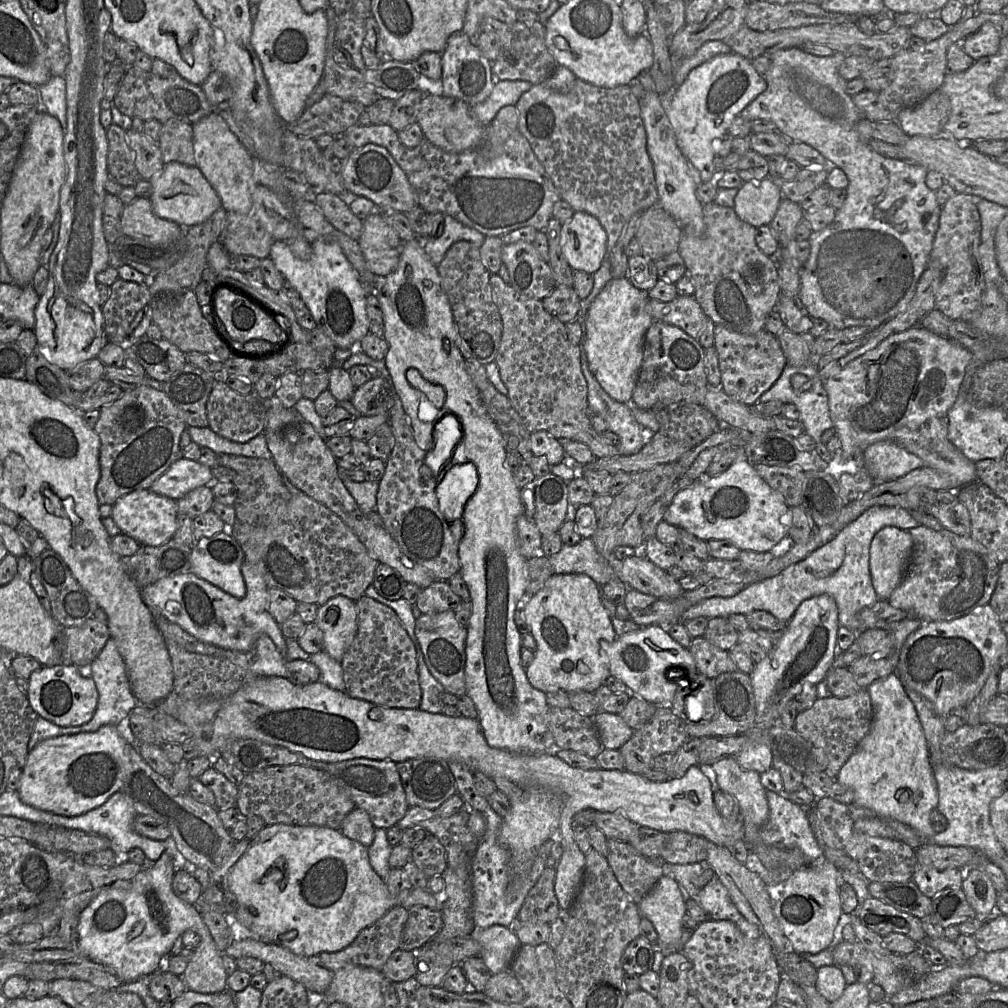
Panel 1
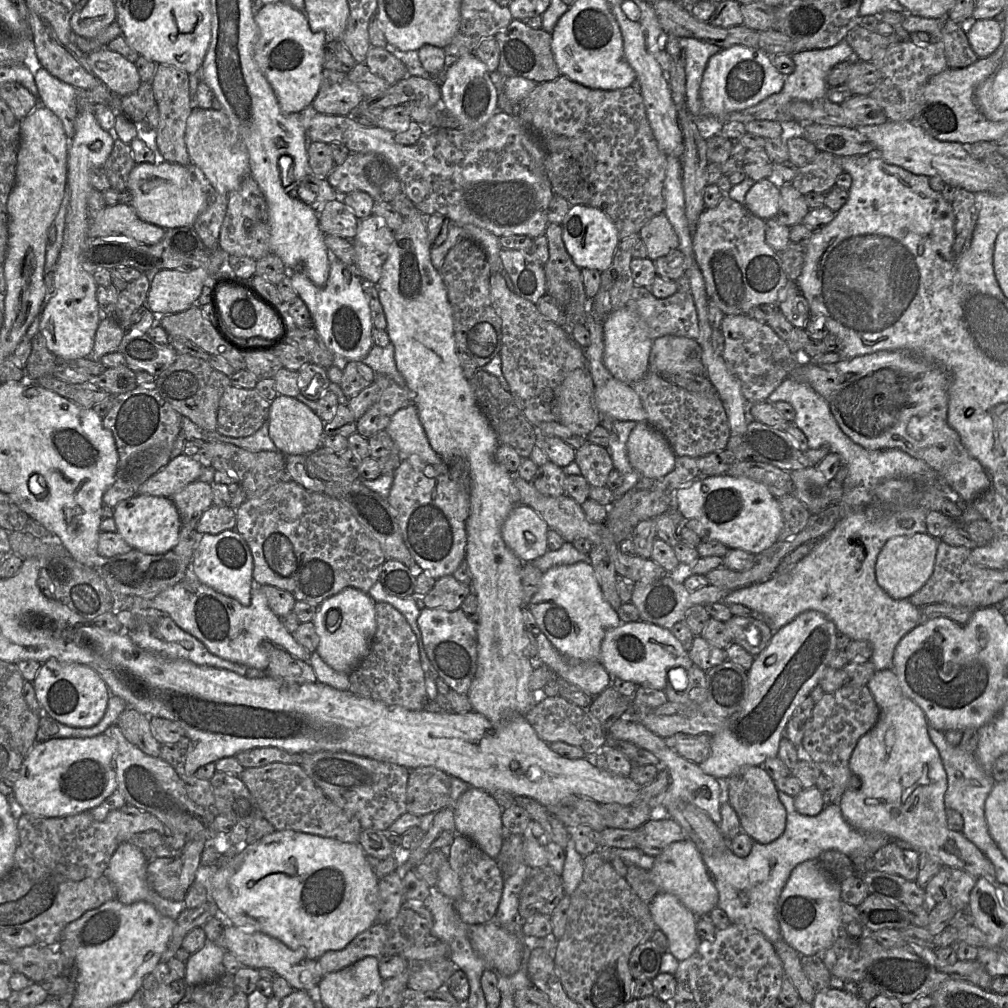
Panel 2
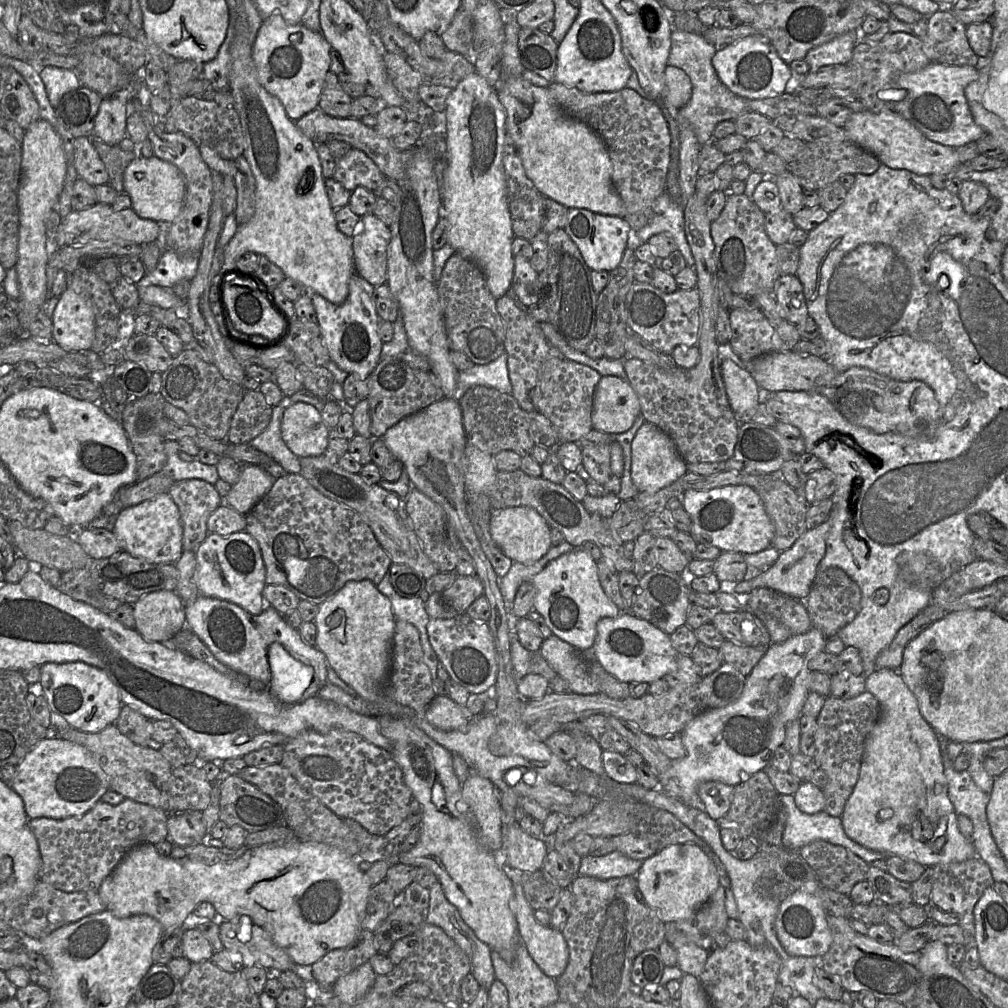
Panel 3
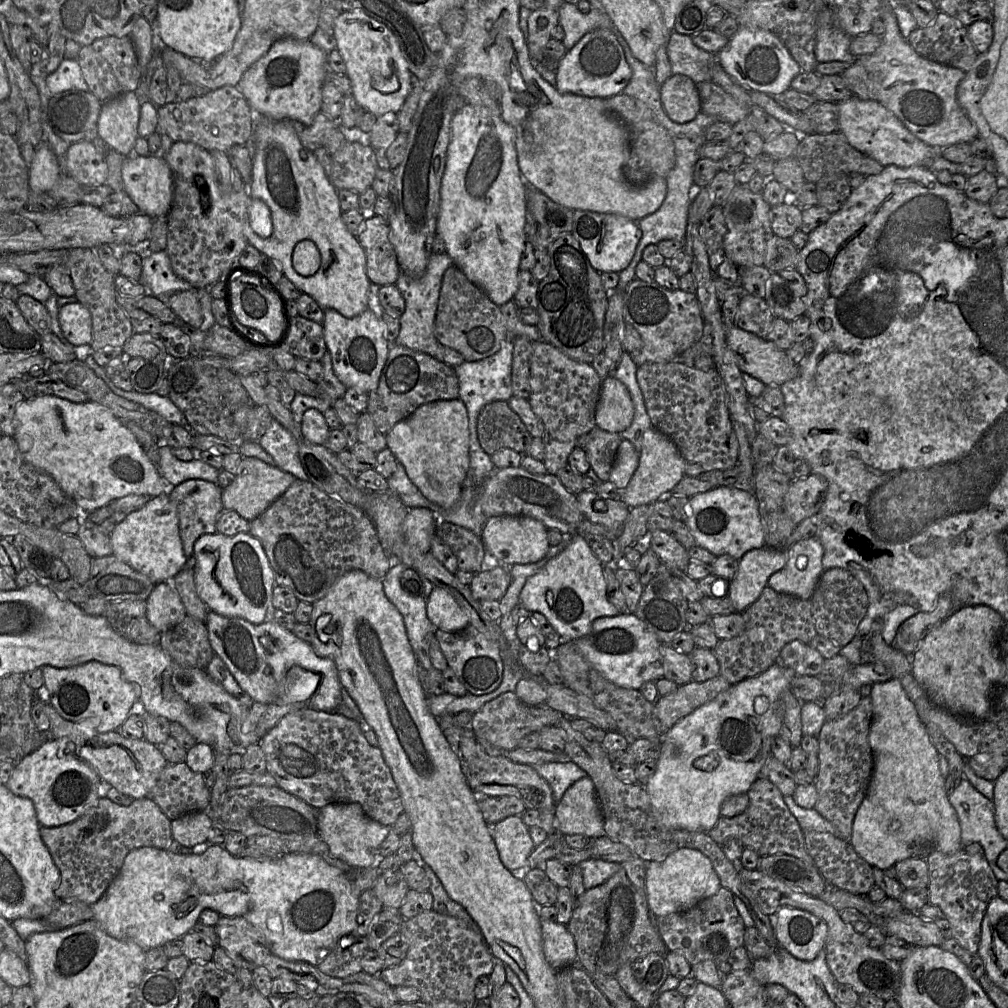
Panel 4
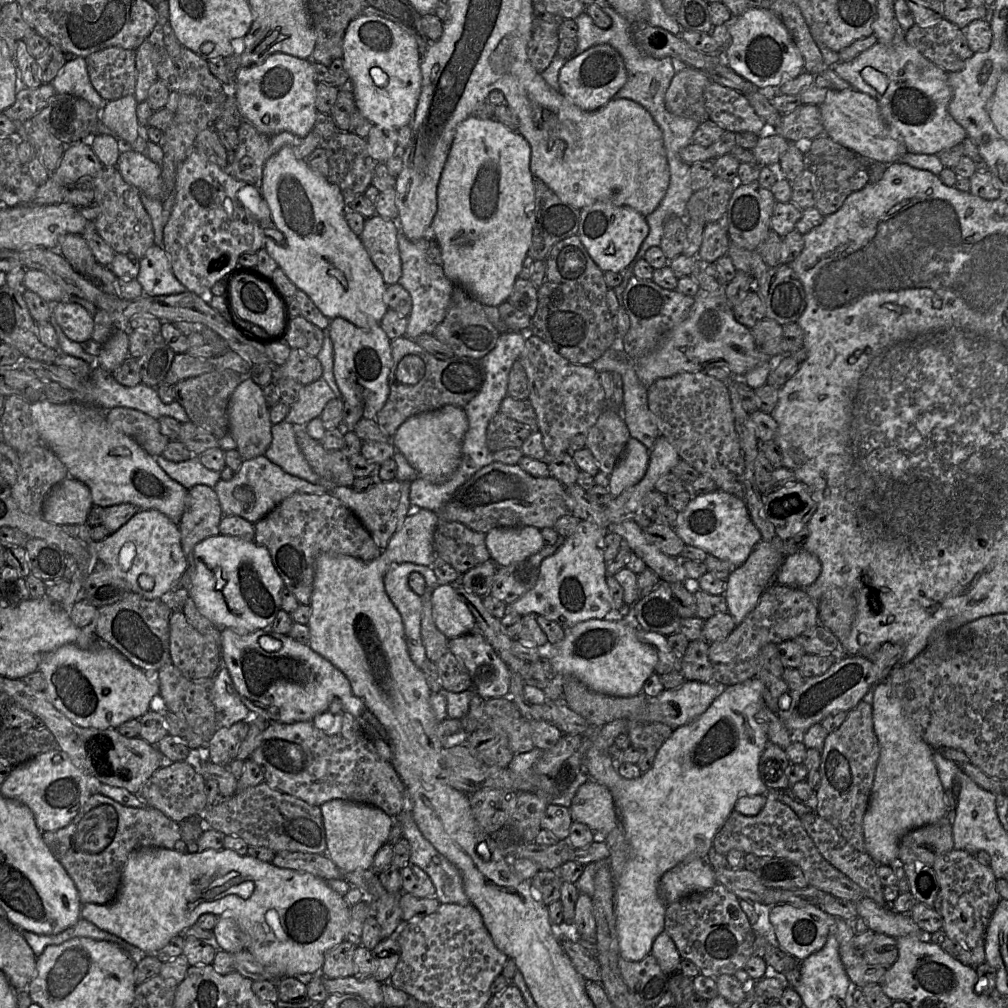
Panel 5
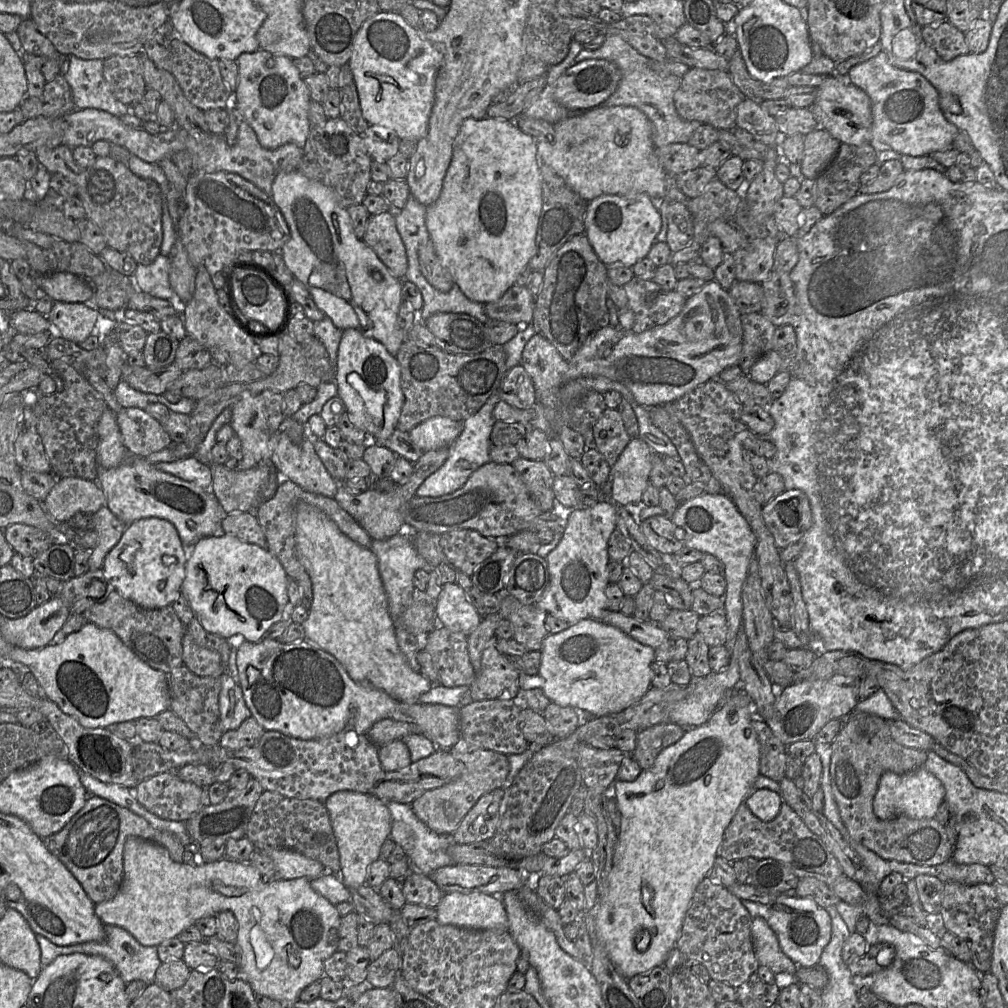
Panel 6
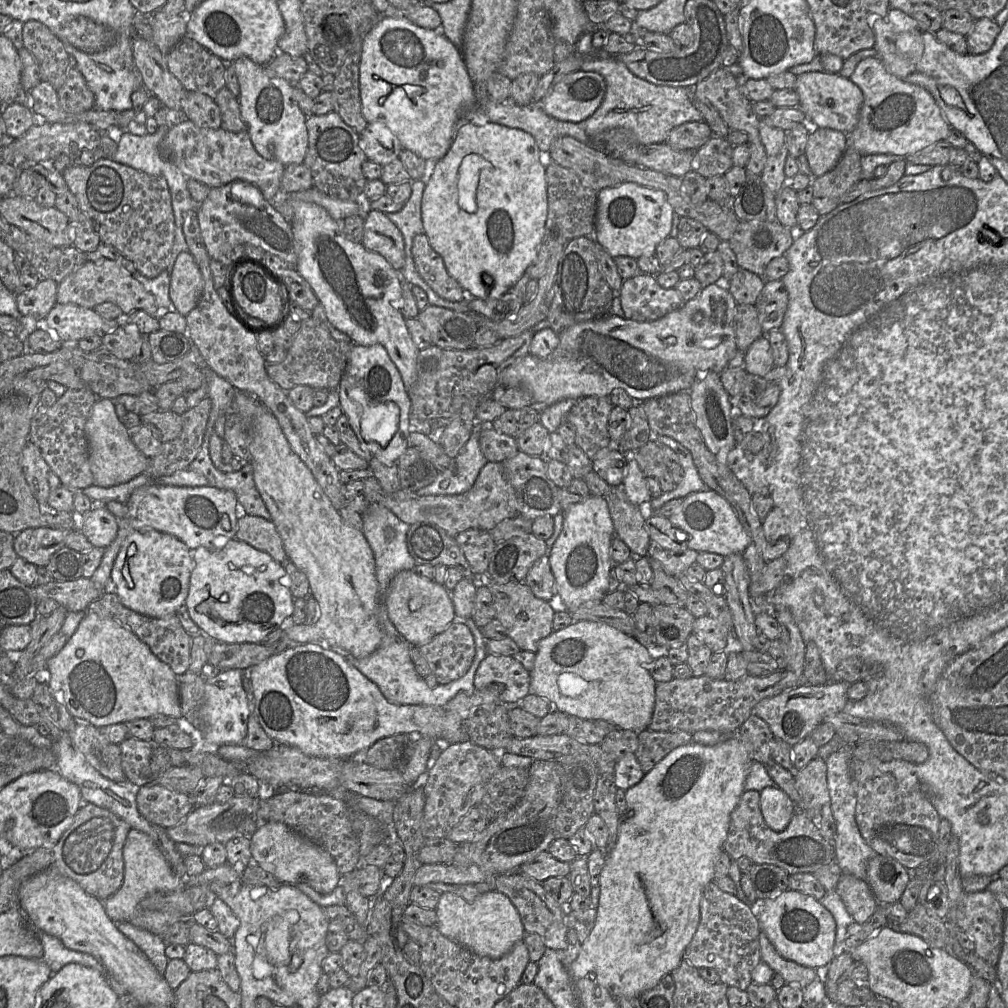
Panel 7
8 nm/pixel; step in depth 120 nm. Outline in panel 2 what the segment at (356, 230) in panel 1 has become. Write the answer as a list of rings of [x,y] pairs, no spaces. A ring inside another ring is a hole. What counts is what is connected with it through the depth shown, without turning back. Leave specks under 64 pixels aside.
[[[342,200],[327,202],[319,212],[319,225],[324,234],[352,240],[357,233],[359,222]]]

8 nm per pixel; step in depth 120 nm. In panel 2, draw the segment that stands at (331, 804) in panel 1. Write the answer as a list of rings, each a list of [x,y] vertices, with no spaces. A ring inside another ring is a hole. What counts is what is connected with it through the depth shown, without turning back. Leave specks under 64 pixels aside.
[[[275,762],[261,767],[245,768],[240,778],[255,798],[264,819],[276,830],[293,830],[344,843],[359,843],[363,829],[358,818],[328,799],[301,765]]]

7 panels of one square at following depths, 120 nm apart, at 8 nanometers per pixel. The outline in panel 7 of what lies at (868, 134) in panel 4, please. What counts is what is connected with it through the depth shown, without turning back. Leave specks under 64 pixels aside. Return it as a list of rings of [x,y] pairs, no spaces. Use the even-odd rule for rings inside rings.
[[[806,72],[797,76],[795,90],[799,95],[799,108],[807,122],[820,128],[831,128],[850,134],[857,126],[864,102],[861,89],[839,73]]]

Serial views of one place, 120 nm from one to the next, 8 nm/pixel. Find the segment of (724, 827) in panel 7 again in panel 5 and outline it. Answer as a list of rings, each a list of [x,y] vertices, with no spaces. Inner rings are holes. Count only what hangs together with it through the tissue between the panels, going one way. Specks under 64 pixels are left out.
[[[754,677],[742,683],[726,686],[722,694],[713,701],[710,707],[701,716],[690,723],[674,729],[672,735],[658,750],[652,768],[635,779],[626,779],[622,777],[618,773],[617,768],[609,755],[609,748],[614,744],[615,738],[621,733],[627,733],[627,720],[615,720],[598,728],[596,738],[585,755],[583,770],[593,780],[603,784],[610,791],[617,811],[619,811],[620,823],[629,844],[628,861],[626,862],[621,875],[615,881],[616,930],[620,957],[633,962],[642,960],[651,953],[655,938],[664,931],[667,905],[664,904],[658,894],[658,884],[663,874],[690,856],[706,858],[709,850],[713,847],[713,839],[715,835],[723,826],[730,813],[734,810],[737,800],[744,796],[765,795],[767,793],[768,787],[762,782],[758,770],[760,757],[765,748],[765,744],[768,741],[768,732],[764,714],[763,690],[763,682],[758,677]]]

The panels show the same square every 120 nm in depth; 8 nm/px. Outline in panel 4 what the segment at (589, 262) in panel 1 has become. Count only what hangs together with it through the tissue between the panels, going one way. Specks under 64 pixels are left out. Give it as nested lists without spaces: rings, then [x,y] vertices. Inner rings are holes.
[[[573,210],[573,226],[570,234],[578,241],[596,271],[620,273],[631,262],[642,231],[635,221],[621,215]]]

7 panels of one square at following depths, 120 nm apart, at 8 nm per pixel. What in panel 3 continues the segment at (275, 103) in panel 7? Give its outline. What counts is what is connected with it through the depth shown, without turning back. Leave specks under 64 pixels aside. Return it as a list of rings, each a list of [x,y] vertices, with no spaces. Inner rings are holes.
[[[272,14],[263,20],[252,49],[252,58],[260,84],[282,103],[287,116],[297,121],[318,108],[326,74],[330,71],[331,46],[321,33],[313,32],[302,23],[288,24],[280,14]]]

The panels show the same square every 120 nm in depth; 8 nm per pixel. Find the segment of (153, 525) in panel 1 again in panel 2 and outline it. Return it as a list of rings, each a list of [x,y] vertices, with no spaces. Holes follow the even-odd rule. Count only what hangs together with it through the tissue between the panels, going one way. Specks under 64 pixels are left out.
[[[136,494],[116,505],[114,520],[117,532],[132,549],[151,555],[173,550],[181,530],[178,511],[169,497]]]

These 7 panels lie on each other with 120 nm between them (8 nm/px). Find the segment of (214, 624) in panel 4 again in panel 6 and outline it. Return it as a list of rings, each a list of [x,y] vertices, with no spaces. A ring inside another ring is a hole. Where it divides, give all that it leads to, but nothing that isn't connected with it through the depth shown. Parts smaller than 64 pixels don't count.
[[[264,637],[259,642],[242,641],[235,649],[238,683],[247,707],[265,731],[278,731],[303,740],[324,738],[340,732],[347,724],[353,724],[359,734],[366,734],[371,726],[382,719],[411,722],[416,731],[427,736],[436,748],[450,749],[460,738],[459,708],[441,704],[415,703],[406,705],[384,691],[363,687],[354,681],[344,666],[330,653],[308,640],[281,644]]]

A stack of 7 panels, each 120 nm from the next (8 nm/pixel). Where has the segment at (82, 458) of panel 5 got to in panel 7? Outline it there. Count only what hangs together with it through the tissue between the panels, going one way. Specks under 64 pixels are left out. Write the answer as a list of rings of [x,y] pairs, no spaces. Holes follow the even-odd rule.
[[[145,485],[136,489],[126,506],[128,514],[121,518],[115,540],[105,549],[101,563],[90,578],[106,589],[111,584],[111,570],[124,540],[135,530],[156,530],[182,541],[190,550],[199,546],[216,546],[235,538],[237,532],[237,497],[233,491],[211,486],[179,487]]]

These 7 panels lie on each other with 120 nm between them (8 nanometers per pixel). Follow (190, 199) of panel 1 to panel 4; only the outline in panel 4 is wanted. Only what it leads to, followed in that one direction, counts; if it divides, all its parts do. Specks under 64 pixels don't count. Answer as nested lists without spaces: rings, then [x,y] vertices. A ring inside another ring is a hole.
[[[126,156],[122,166],[124,191],[129,195],[140,213],[151,218],[167,216],[173,200],[172,171],[162,156]]]

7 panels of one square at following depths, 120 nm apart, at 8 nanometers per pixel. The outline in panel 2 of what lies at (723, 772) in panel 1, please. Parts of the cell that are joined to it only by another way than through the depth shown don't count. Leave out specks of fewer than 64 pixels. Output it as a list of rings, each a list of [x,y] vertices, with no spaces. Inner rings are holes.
[[[745,766],[727,778],[728,802],[736,811],[742,830],[754,841],[769,844],[785,831],[787,813],[778,797],[776,783],[763,766]]]

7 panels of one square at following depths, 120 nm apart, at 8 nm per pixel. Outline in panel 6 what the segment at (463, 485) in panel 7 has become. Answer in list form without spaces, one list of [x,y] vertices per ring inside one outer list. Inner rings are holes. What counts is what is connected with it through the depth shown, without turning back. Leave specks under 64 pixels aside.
[[[495,391],[475,414],[462,421],[462,430],[457,439],[449,446],[447,459],[440,468],[420,484],[415,495],[439,497],[450,494],[461,488],[475,470],[491,461],[490,450],[492,443],[490,435],[492,426],[495,423],[493,409],[500,400],[499,392]]]

